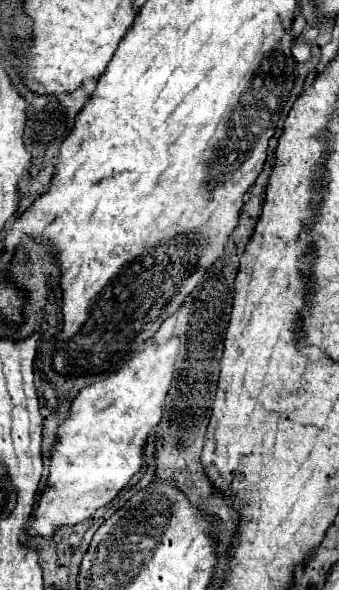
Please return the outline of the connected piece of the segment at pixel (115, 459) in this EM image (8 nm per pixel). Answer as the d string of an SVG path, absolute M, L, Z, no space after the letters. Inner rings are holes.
M172 335L166 343L146 343L144 349L136 351L130 359L122 363L116 371L112 371L106 379L94 381L84 387L70 407L70 417L58 429L58 443L52 451L48 485L42 493L42 499L36 509L36 519L30 523L30 535L52 537L58 525L74 525L88 519L98 507L110 503L118 491L136 475L144 463L144 445L150 437L150 431L158 427L164 415L164 399L170 391L170 383L174 381L174 357L178 357L180 339Z

